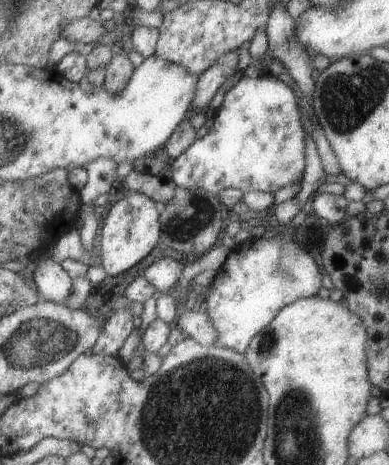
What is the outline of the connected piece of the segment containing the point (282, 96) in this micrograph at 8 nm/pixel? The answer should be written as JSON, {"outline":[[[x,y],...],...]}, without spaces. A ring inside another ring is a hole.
{"outline":[[[270,73],[261,74],[257,77],[246,77],[242,75],[239,81],[230,87],[223,95],[220,106],[212,116],[212,126],[208,129],[208,132],[200,139],[195,139],[192,145],[189,145],[178,157],[171,160],[171,178],[175,186],[188,189],[188,191],[199,189],[200,191],[207,191],[212,195],[217,195],[218,191],[225,187],[235,187],[243,193],[248,191],[260,191],[274,194],[280,187],[290,187],[302,179],[305,166],[304,137],[306,137],[306,134],[302,127],[300,112],[298,111],[298,104],[296,103],[296,94],[292,89]]]}

